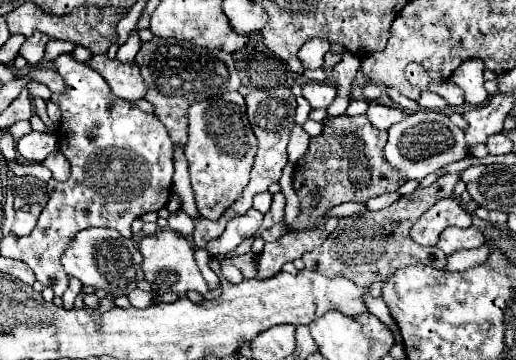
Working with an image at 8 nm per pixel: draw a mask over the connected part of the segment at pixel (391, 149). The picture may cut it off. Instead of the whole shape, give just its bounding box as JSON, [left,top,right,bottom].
[384,109,466,179]

